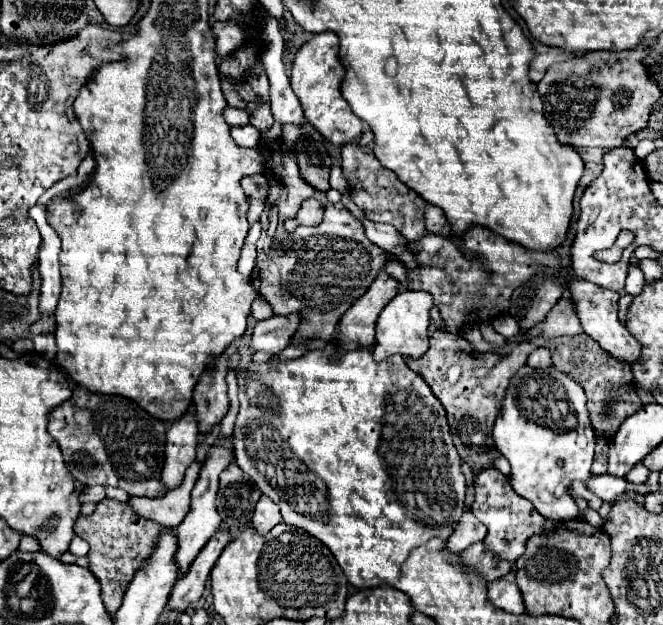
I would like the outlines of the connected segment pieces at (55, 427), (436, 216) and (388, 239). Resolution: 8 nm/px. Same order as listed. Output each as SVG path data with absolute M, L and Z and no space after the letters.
M75 386L73 396L51 410L47 432L59 444L69 472L83 486L117 486L131 496L145 498L167 494L161 482L167 424L151 418L139 404L121 396L101 396Z
M427 204L425 224L427 224L427 232L429 232L429 234L447 236L447 232L449 232L449 228L447 228L447 220L445 220L445 214L443 214L439 208L431 206L431 204Z
M371 220L363 222L367 238L377 244L379 248L383 248L387 254L399 256L401 264L405 268L417 268L419 264L415 264L415 256L411 256L411 252L407 252L407 240L403 236L399 236L399 232L391 226L391 224L375 224Z

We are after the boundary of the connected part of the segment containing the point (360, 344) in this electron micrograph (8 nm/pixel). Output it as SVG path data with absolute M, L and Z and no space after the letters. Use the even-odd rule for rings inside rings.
M385 272L373 280L371 288L343 314L335 346L341 350L371 348L375 344L375 324L381 308L399 292L399 282Z

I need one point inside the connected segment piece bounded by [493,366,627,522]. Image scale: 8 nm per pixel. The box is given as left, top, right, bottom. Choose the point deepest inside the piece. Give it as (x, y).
(548, 448)

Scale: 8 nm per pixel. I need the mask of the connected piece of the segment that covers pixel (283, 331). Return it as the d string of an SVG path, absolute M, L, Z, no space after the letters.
M295 312L289 314L289 318L287 316L271 316L267 320L261 320L253 328L251 348L279 354L281 350L285 350L289 346L297 328L299 328L299 314L295 314Z

